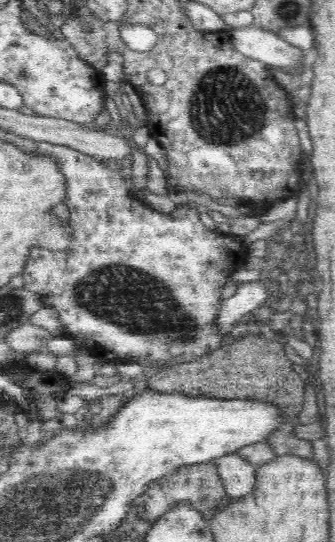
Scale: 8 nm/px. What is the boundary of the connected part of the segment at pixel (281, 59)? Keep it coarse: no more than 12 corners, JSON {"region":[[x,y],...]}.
{"region":[[253,24],[228,28],[239,53],[306,77],[304,53]]}

